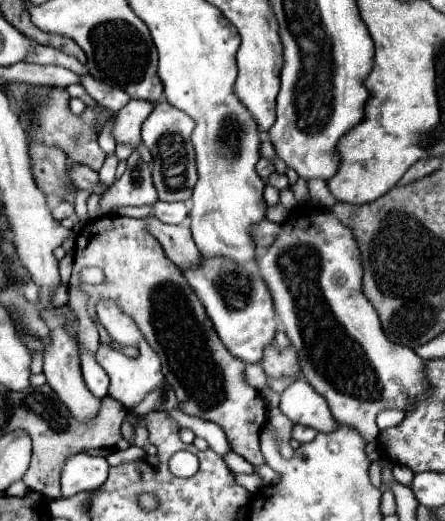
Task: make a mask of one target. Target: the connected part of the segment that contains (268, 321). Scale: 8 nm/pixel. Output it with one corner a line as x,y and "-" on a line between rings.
223,257
203,259
199,269
183,271
183,275
205,305
205,311
227,351
245,363
259,363
263,349
273,341
277,331
273,301
265,281
255,279
245,271
245,267
239,267

